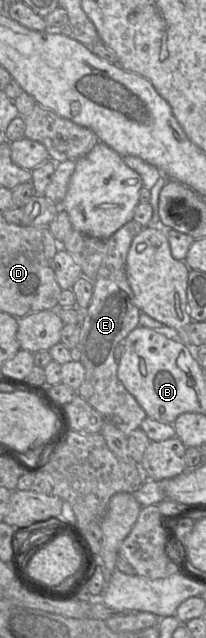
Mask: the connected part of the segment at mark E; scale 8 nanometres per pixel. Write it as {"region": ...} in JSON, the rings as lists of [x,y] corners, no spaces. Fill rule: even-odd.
{"region":[[[132,219],[106,240],[107,253],[93,283],[93,295],[90,304],[83,311],[80,341],[76,346],[81,352],[80,362],[85,368],[85,378],[78,388],[77,394],[91,405],[105,421],[113,423],[127,437],[133,430],[140,427],[141,422],[147,415],[134,396],[119,380],[117,376],[118,362],[115,360],[114,351],[118,343],[123,341],[132,330],[139,326],[140,310],[133,303],[133,292],[126,276],[126,260],[134,237],[143,228],[143,226]]]}

